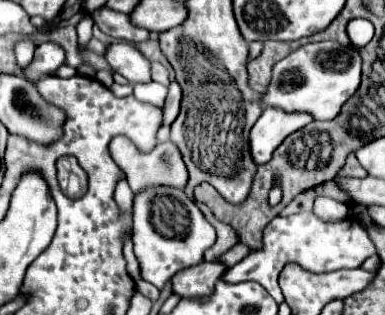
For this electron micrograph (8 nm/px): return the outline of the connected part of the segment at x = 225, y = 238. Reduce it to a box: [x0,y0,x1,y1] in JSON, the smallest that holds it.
[198,204,238,262]

